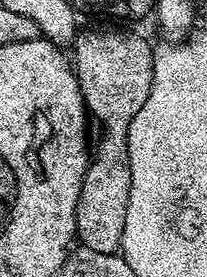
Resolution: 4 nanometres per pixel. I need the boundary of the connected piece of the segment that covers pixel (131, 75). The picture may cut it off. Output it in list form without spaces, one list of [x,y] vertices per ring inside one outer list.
[[[93,28],[90,32],[85,30],[78,31],[76,40],[71,45],[71,64],[77,73],[77,85],[81,87],[81,97],[85,100],[85,107],[88,115],[93,116],[101,123],[101,141],[97,144],[97,153],[92,153],[88,168],[85,169],[85,177],[81,183],[81,193],[79,194],[79,202],[77,203],[77,235],[76,239],[80,241],[84,247],[91,250],[99,250],[99,254],[114,255],[121,247],[121,239],[123,238],[123,226],[127,222],[127,202],[131,194],[131,170],[129,169],[129,127],[135,118],[135,114],[139,114],[139,110],[143,110],[143,102],[147,102],[147,94],[151,94],[151,86],[153,85],[153,48],[141,36],[132,36],[129,32],[116,32],[113,28]]]

